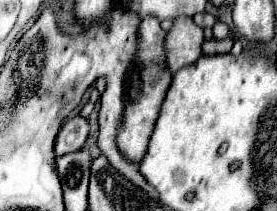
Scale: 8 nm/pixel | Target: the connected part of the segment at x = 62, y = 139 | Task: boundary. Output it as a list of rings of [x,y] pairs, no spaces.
[[[81,115],[69,119],[61,127],[61,131],[57,135],[55,157],[61,157],[61,155],[67,155],[67,153],[79,151],[85,145],[87,135],[89,135],[89,123],[87,123],[87,119],[83,119]]]

